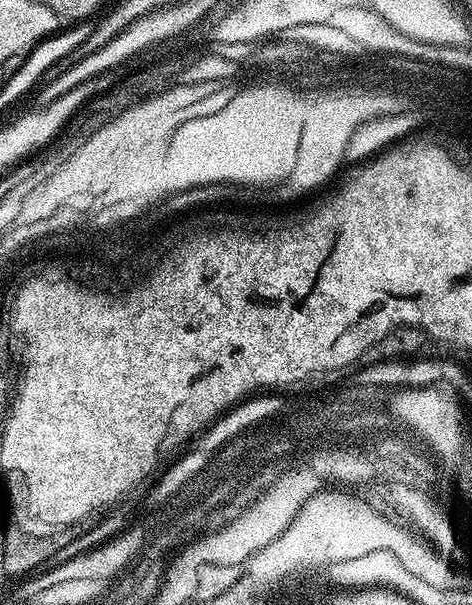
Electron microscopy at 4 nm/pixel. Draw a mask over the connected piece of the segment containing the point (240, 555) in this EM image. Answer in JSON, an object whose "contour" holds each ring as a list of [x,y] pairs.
{"contour":[[[305,469],[303,475],[287,475],[275,489],[271,489],[271,497],[267,497],[267,501],[263,499],[261,503],[257,503],[253,511],[249,511],[234,526],[229,526],[227,533],[219,531],[206,534],[205,543],[200,547],[201,557],[209,557],[209,564],[213,566],[239,567],[248,562],[257,550],[265,548],[282,534],[306,500],[323,489],[323,475],[325,473],[315,473],[315,469]]]}

